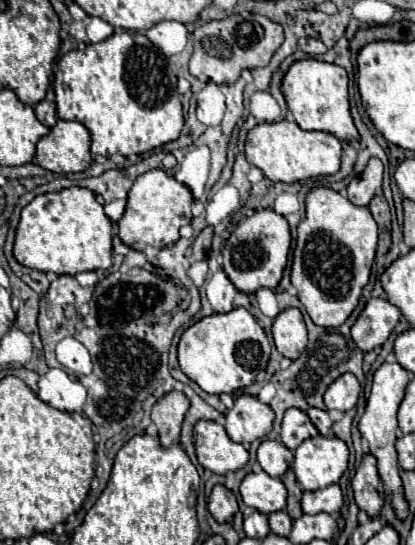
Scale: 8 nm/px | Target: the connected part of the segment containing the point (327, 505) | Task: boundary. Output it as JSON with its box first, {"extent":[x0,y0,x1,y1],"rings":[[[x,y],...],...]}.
{"extent":[301,484,343,514],"rings":[[[333,484],[333,486],[327,486],[323,490],[305,492],[301,506],[303,506],[305,514],[321,514],[321,512],[327,512],[327,514],[335,512],[337,514],[343,506],[341,488],[337,484]]]}

